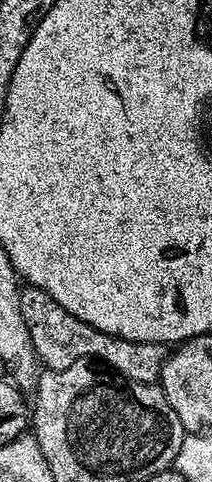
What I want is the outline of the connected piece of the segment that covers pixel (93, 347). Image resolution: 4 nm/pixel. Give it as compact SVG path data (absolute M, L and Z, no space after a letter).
M35 286L20 289L19 303L21 304L21 316L25 316L25 324L29 328L36 359L46 369L64 370L69 368L69 364L100 358L103 361L100 363L106 364L114 373L125 376L129 380L148 384L158 383L163 361L167 359L169 353L164 343L134 342L109 336L85 324L85 320L77 320L73 312L65 312L65 308L61 308L61 304L57 304L57 300L49 296L49 292L38 290Z

